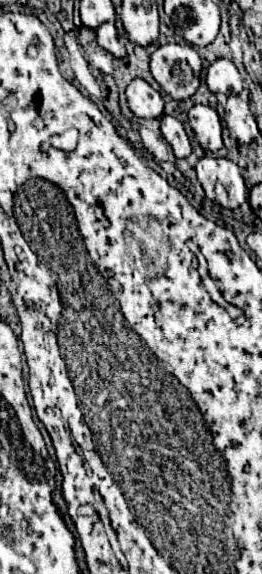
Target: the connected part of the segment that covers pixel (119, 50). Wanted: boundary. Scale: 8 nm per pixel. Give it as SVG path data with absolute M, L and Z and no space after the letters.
M107 22L107 24L101 24L97 28L97 42L99 42L101 48L105 48L107 52L111 52L117 58L125 56L125 44L119 42L119 34L117 34L117 28L115 28L115 22Z

